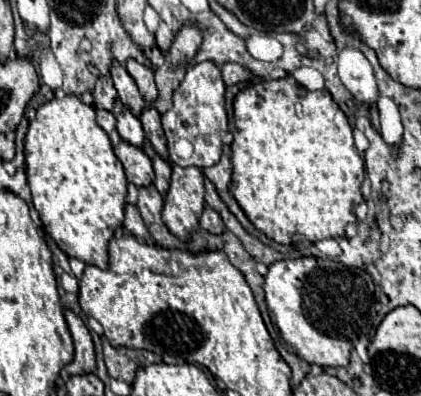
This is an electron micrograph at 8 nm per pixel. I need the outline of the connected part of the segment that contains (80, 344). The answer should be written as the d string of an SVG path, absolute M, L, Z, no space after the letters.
M65 310L65 320L67 320L67 326L71 330L73 344L75 344L73 360L65 366L65 370L69 374L95 372L95 348L93 348L93 340L91 340L87 326L73 310Z

